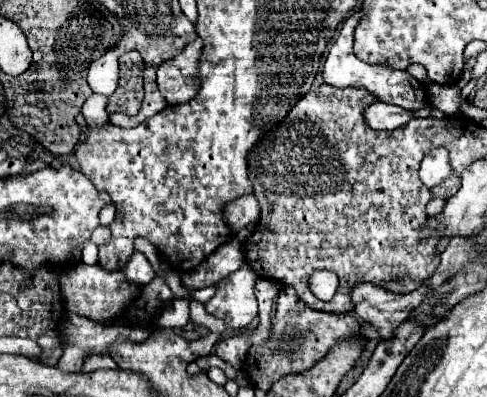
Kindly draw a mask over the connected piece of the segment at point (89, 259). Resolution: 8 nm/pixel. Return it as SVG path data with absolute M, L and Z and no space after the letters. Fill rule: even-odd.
M86 241L82 247L82 263L86 263L86 265L98 263L98 247L92 241Z

